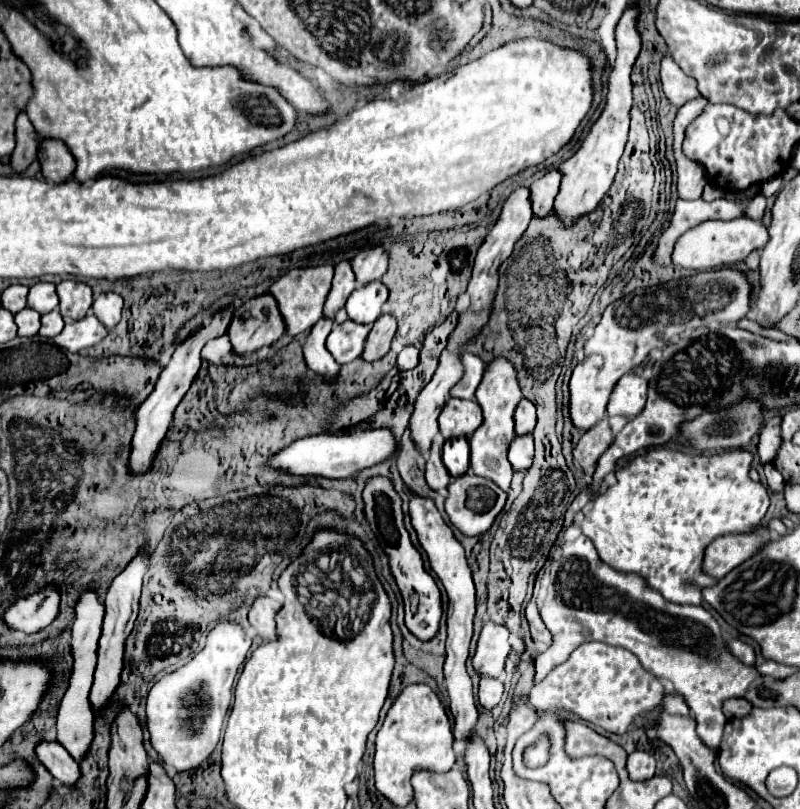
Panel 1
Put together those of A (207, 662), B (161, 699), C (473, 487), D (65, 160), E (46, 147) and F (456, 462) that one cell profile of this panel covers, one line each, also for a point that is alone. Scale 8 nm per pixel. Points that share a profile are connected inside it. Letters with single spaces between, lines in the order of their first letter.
A B
C
D E
F

